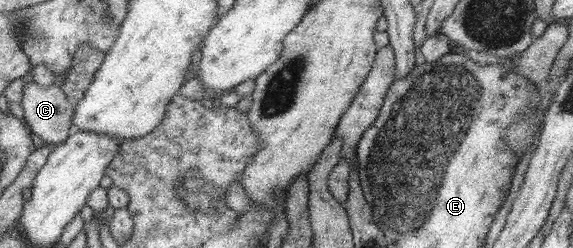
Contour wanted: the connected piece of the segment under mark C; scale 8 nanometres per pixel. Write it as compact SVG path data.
M27 82L23 86L20 106L23 110L23 118L27 122L32 135L39 136L44 144L61 144L73 130L71 115L74 111L72 105L63 94L63 90L54 83L43 88L35 82Z

